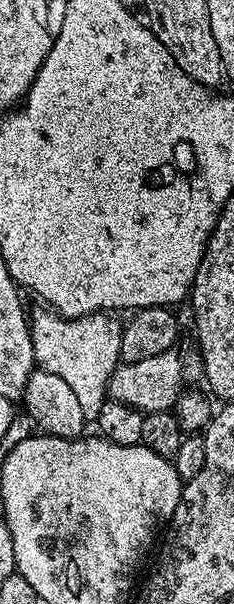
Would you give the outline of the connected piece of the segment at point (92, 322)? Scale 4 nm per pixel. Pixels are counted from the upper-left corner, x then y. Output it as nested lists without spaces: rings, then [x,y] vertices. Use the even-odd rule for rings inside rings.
[[[43,305],[29,315],[36,364],[42,370],[57,373],[61,381],[69,384],[69,389],[73,389],[77,402],[88,417],[98,416],[99,406],[108,398],[107,382],[121,362],[119,350],[123,323],[115,319],[118,318],[108,318],[103,313],[84,315],[82,319],[64,319]],[[107,319],[111,320],[107,323]]]

